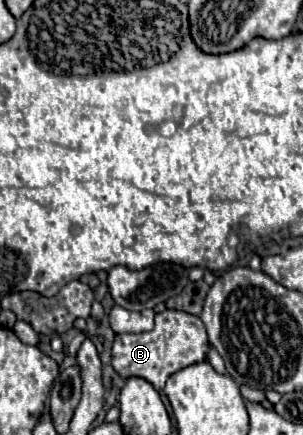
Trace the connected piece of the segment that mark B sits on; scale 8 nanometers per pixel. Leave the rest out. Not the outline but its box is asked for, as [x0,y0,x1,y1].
[112,310,210,390]

